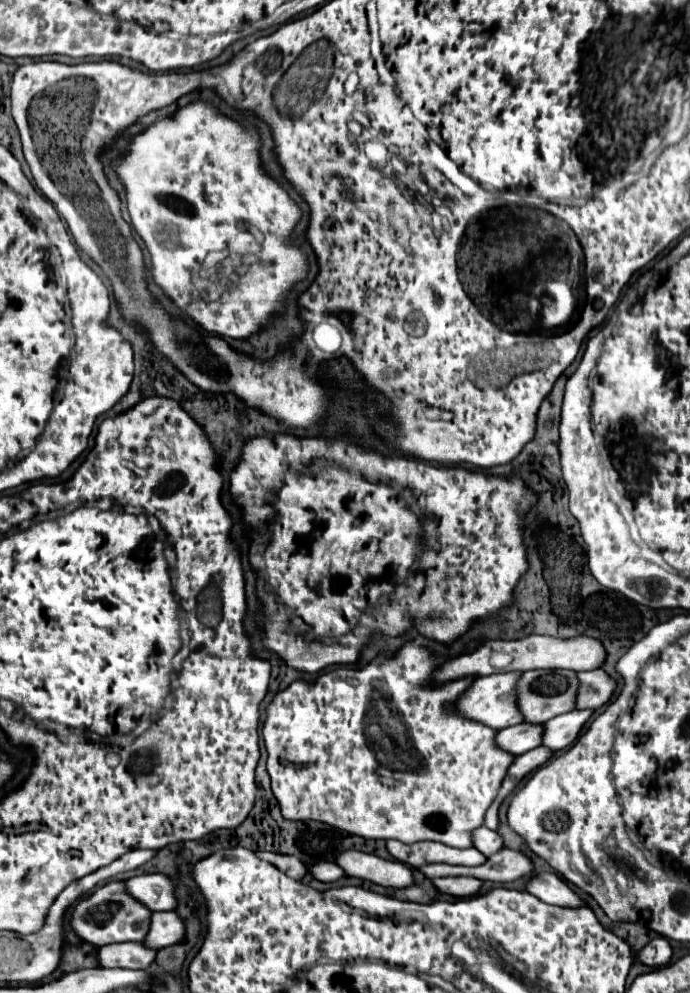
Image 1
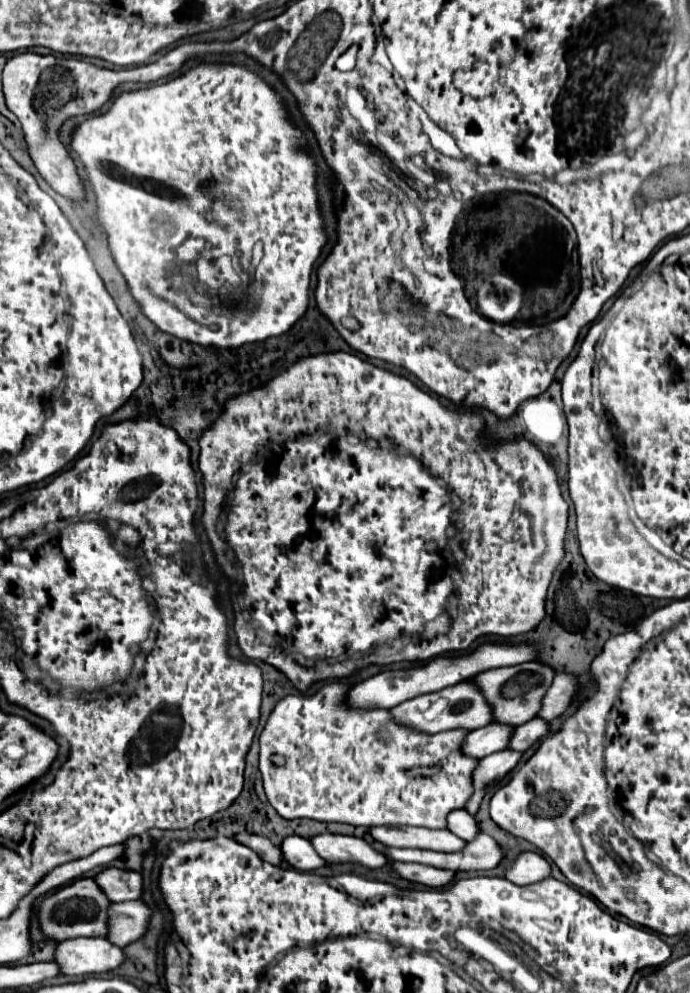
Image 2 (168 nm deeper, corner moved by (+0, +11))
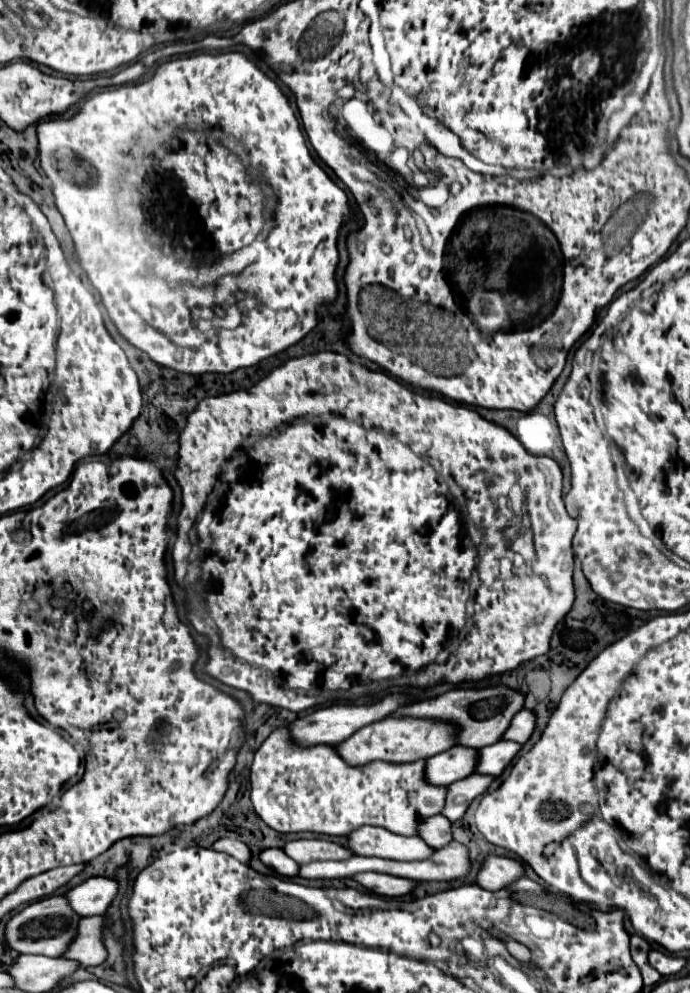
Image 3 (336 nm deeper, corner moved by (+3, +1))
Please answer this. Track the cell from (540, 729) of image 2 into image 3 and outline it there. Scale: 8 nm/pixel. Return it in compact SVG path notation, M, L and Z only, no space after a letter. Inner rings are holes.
M497 741L493 745L487 745L485 749L479 749L477 765L475 765L473 773L499 777L503 773L503 769L509 765L509 761L517 755L519 749L521 749L521 745L517 745L513 741Z

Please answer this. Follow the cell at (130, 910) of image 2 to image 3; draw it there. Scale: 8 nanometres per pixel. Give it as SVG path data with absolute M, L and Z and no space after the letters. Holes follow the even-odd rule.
M85 917L77 925L77 935L63 953L65 959L77 961L81 967L95 967L105 961L105 947L101 945L103 917Z

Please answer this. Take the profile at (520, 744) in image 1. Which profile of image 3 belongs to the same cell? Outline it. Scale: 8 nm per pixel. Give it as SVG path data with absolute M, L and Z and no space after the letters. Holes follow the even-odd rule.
M447 749L425 761L425 781L433 787L447 787L453 781L469 777L473 771L473 753L469 749Z

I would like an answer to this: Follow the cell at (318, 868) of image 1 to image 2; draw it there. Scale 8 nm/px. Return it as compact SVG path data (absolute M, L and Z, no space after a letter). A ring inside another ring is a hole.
M298 835L286 837L282 841L280 849L284 851L284 859L300 871L314 871L314 869L326 865L326 861L316 853L312 843L304 837L298 837Z

